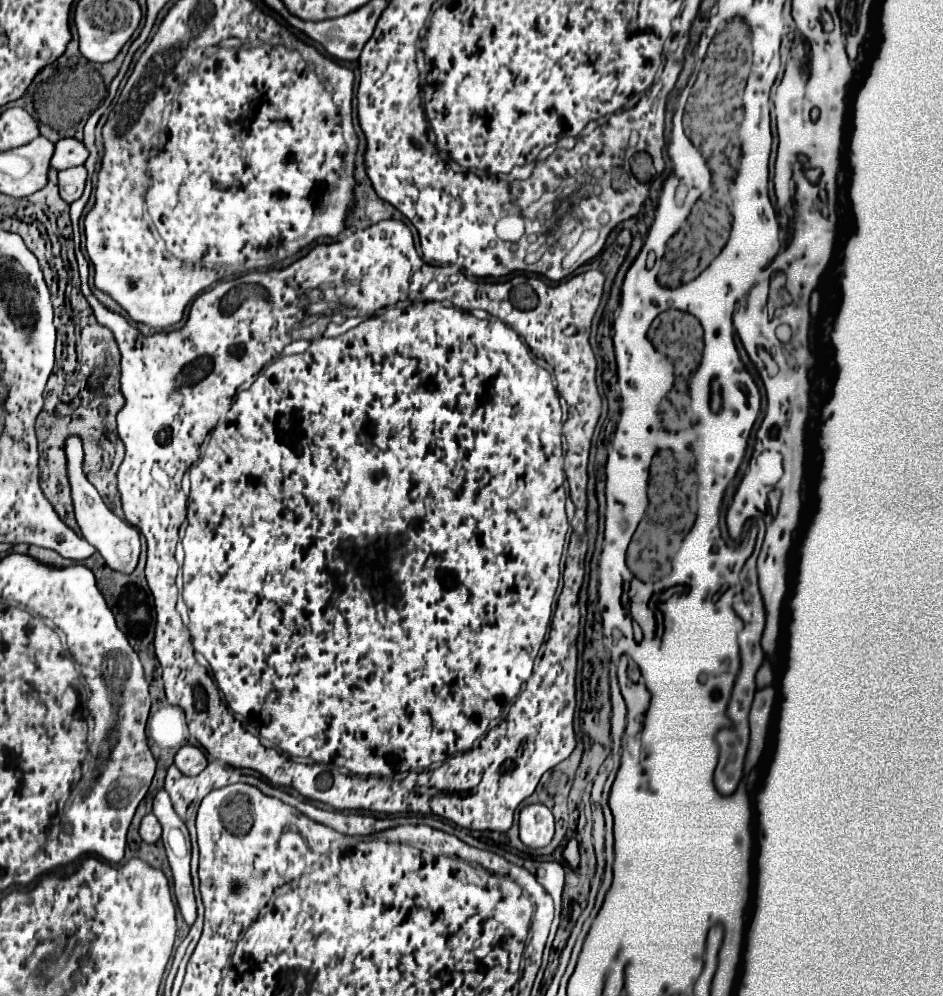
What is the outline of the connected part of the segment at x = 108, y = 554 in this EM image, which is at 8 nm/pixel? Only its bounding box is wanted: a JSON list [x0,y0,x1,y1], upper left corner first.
[64,434,140,574]

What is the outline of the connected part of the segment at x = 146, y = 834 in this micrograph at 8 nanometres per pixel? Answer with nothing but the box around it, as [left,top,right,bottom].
[140,814,162,844]

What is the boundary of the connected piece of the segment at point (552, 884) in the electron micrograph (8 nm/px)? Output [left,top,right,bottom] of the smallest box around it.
[526,862,564,914]

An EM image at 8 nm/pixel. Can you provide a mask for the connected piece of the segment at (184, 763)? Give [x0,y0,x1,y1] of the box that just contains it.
[174,744,208,776]

